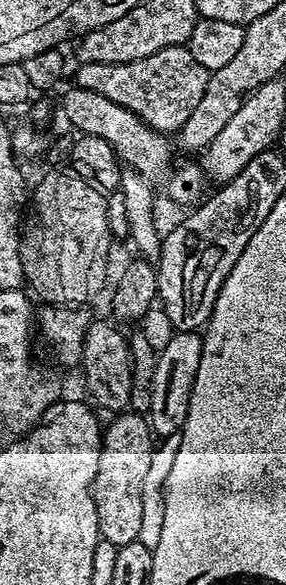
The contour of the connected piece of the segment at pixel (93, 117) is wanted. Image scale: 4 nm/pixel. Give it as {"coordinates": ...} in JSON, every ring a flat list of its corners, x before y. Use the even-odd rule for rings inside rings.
{"coordinates":[[72,85,70,89,63,94,63,114,69,125,76,126,79,134,101,136,101,140,111,145,124,167,131,167,141,175,151,176,170,168,171,146,167,143,170,142,168,135,146,126,138,116,129,112,129,108,113,104,113,100,101,96,101,92,89,92,77,85]]}

